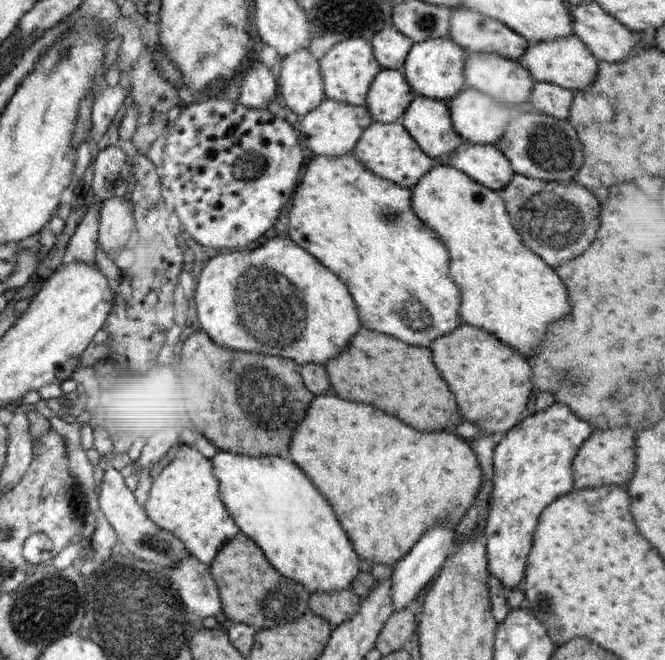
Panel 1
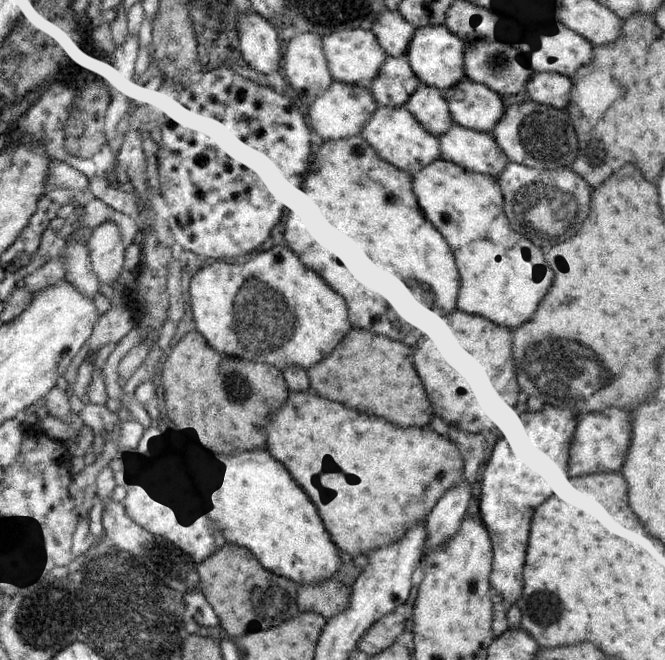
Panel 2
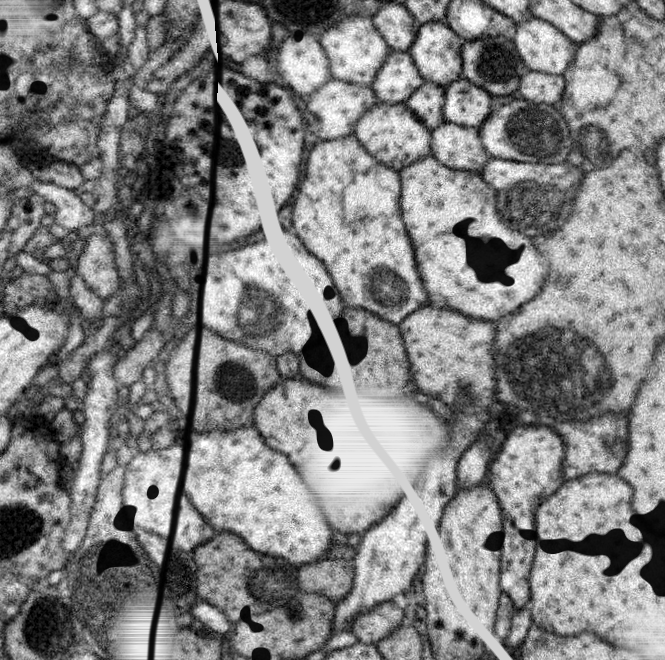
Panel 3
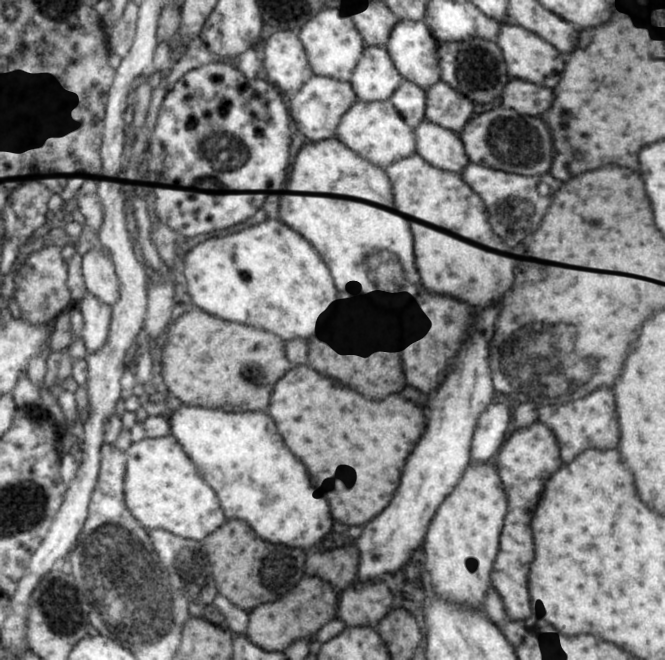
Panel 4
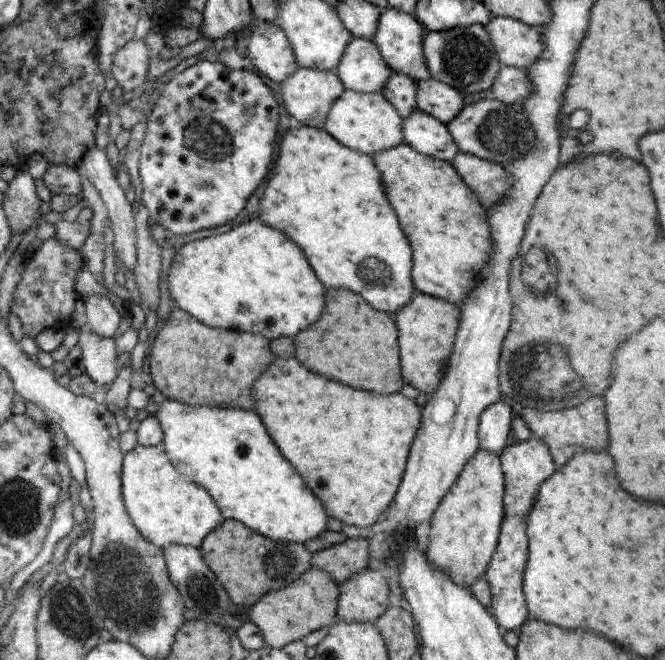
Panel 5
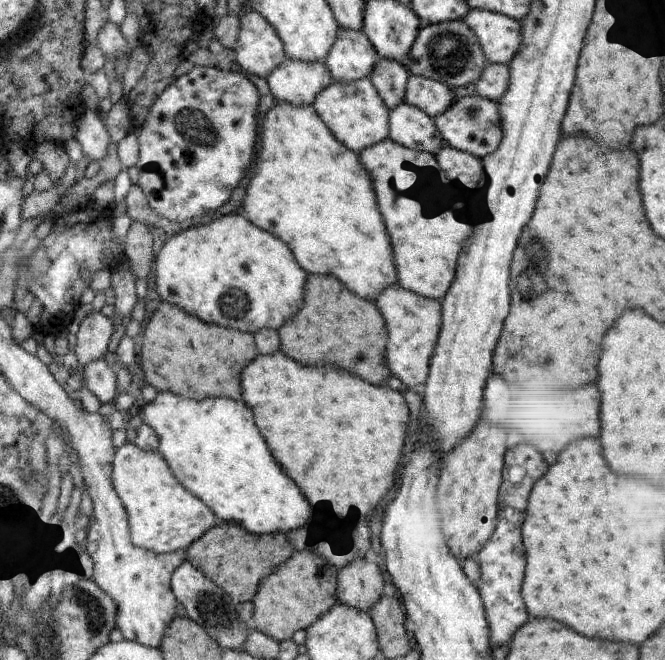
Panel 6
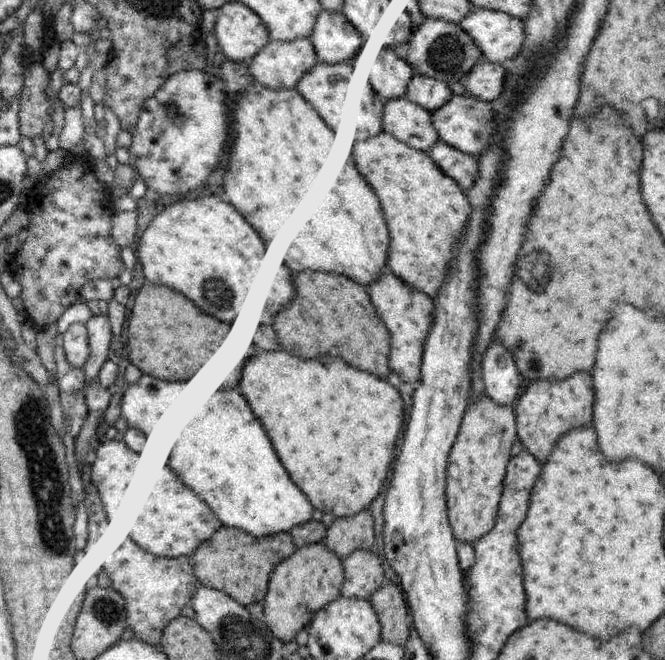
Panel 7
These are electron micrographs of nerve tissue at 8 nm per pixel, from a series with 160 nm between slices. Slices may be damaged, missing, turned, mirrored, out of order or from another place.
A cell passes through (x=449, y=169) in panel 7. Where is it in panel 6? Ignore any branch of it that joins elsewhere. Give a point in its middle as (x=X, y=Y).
(x=464, y=169)

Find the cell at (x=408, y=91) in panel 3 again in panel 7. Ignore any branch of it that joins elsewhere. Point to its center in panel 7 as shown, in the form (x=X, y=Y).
(x=335, y=41)

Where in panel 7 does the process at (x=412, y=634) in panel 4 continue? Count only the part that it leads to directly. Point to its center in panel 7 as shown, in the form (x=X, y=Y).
(x=389, y=604)

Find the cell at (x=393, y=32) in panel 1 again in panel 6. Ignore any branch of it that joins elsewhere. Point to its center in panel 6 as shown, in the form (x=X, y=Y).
(x=349, y=9)

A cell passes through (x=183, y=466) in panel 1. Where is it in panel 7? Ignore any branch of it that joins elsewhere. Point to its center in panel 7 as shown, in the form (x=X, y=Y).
(x=163, y=515)

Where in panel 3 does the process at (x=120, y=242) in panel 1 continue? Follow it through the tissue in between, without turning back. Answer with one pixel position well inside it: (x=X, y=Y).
(x=96, y=269)

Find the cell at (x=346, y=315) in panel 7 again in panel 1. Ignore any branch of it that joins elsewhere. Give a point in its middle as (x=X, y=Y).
(x=381, y=369)

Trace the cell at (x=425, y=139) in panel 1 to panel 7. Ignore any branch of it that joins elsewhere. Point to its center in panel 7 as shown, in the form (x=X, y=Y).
(x=390, y=76)

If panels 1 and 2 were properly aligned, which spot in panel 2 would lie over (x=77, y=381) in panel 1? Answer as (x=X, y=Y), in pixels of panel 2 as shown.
(x=65, y=386)

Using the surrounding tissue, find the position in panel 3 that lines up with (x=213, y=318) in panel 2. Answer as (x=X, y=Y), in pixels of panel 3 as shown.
(x=211, y=314)

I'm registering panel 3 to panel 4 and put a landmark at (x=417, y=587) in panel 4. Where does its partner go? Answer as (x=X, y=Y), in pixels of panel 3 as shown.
(x=417, y=594)

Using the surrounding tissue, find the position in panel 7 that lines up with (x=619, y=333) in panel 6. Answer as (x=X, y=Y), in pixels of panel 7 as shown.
(x=626, y=337)

